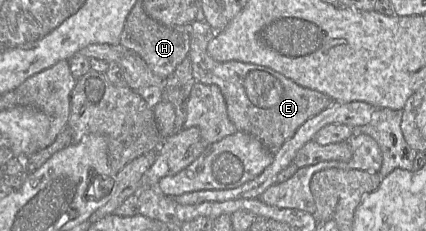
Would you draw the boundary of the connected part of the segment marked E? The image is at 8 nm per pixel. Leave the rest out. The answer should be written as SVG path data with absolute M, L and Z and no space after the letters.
M204 20L192 23L188 57L196 82L214 84L221 90L230 121L238 132L256 137L271 152L277 152L309 119L329 108L334 102L317 90L303 87L269 67L240 61L218 62L207 51L216 32Z

